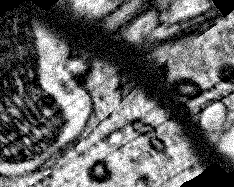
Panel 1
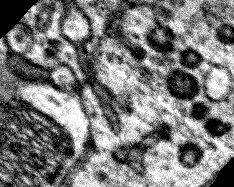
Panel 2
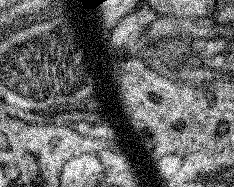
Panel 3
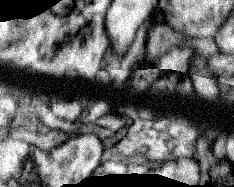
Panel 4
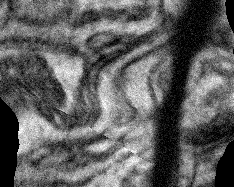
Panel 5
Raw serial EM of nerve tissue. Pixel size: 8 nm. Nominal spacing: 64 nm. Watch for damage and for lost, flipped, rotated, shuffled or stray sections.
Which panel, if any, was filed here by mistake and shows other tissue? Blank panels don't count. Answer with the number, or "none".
none

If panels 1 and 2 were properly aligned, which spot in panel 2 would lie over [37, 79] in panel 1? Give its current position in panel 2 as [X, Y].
[31, 107]

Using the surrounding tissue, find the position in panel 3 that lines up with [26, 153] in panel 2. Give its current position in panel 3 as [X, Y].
[37, 61]

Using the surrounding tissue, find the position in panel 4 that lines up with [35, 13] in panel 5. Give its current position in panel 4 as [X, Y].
[6, 51]

